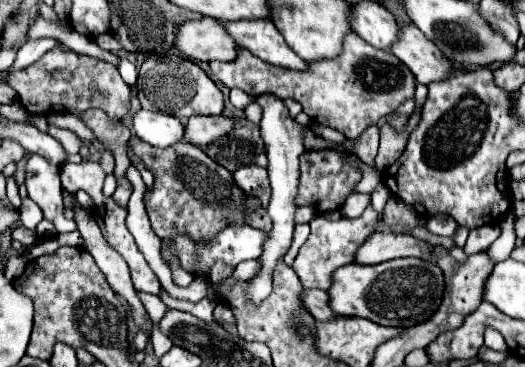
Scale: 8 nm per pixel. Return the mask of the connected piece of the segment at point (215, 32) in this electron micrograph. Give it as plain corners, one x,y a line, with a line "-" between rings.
214,18
182,22
174,34
174,48
194,62
228,62
238,54
238,46

